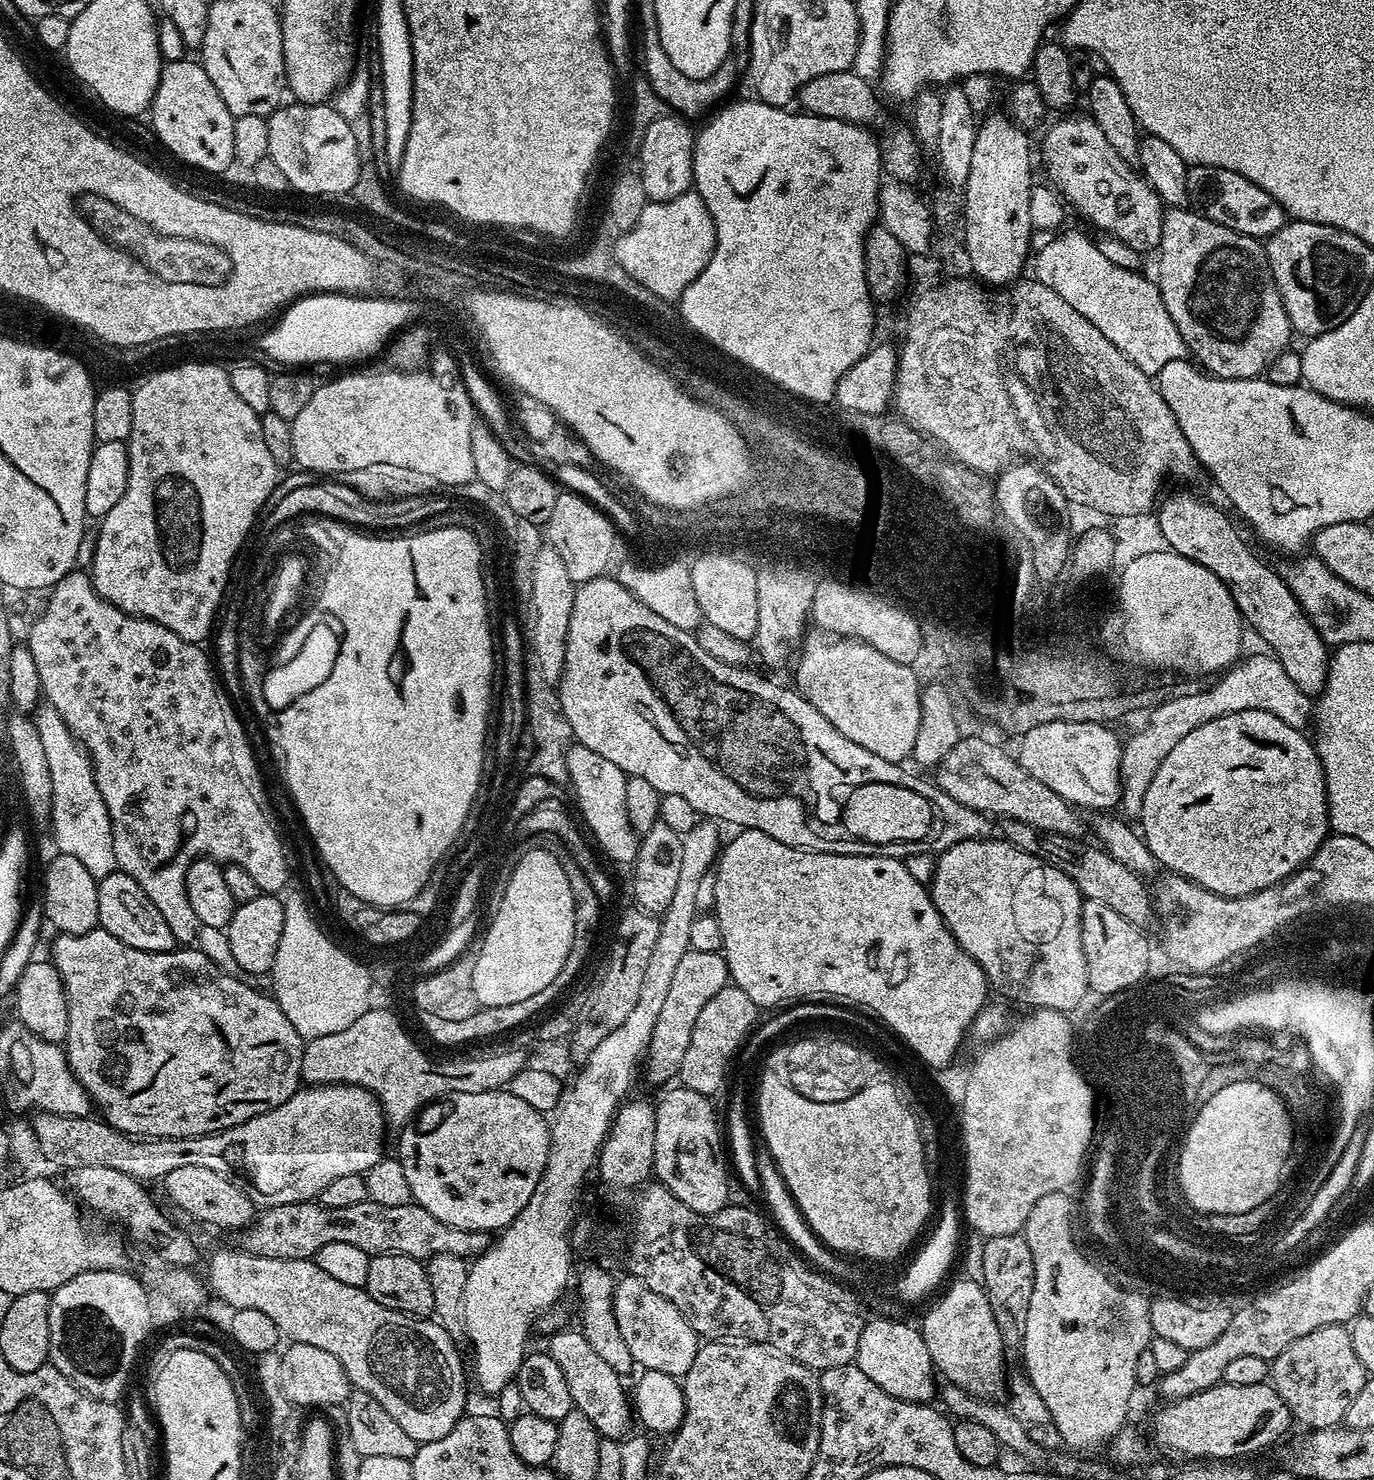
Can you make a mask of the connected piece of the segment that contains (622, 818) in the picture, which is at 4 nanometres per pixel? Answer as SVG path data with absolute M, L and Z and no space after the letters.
M576 742L569 747L564 756L564 765L568 771L570 792L576 795L576 804L580 807L579 819L584 819L583 827L590 833L591 839L596 839L595 847L605 857L609 856L616 864L631 865L636 859L638 834L630 826L626 818L626 782L628 776L614 762L602 758L602 754L594 754L594 750L584 748Z

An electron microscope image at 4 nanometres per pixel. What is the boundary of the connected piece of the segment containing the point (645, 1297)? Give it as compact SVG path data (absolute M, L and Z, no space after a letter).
M631 1274L619 1277L612 1301L622 1338L626 1338L632 1359L641 1369L662 1370L662 1374L677 1378L688 1373L690 1362L694 1362L696 1357L698 1337L678 1306L674 1306L674 1302L662 1298L662 1294L654 1294L654 1290L650 1290L644 1280Z

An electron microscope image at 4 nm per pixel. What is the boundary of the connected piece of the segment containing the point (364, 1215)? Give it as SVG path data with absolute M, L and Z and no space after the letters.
M370 1199L358 1202L358 1206L327 1208L319 1202L305 1202L264 1208L239 1236L239 1247L243 1251L262 1258L283 1260L313 1259L316 1252L322 1250L322 1246L330 1246L330 1242L346 1242L372 1256L397 1252L421 1262L427 1262L438 1254L475 1258L490 1246L489 1233L446 1226L446 1222L438 1222L438 1218L434 1218L434 1214L427 1212L421 1204L378 1206L378 1202Z

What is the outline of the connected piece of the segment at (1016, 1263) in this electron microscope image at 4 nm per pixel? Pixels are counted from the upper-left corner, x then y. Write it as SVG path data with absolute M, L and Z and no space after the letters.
M1023 1235L992 1236L984 1240L981 1268L984 1277L984 1292L990 1302L990 1310L994 1312L994 1322L998 1322L998 1330L1002 1334L1005 1349L1019 1349L1024 1343L1026 1334L1026 1310L1030 1310L1030 1294L1034 1290L1034 1258L1030 1254L1030 1246Z

